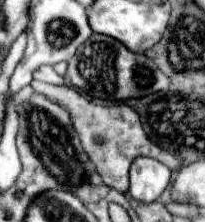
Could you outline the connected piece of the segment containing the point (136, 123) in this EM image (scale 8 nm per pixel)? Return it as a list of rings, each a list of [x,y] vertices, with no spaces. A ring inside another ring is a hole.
[[[33,81],[31,87],[33,87],[33,91],[45,95],[47,99],[51,99],[51,101],[59,103],[63,109],[67,109],[67,113],[71,115],[71,123],[81,139],[83,151],[93,161],[97,173],[101,175],[101,179],[107,187],[111,187],[119,193],[125,193],[129,187],[129,167],[137,157],[155,157],[157,161],[165,163],[171,171],[181,167],[183,159],[177,153],[151,143],[151,139],[145,135],[145,131],[141,127],[137,111],[133,107],[129,107],[127,103],[95,105],[67,85],[49,85],[49,83],[41,83],[41,81]],[[97,137],[101,137],[103,143],[97,143],[95,141]]]

